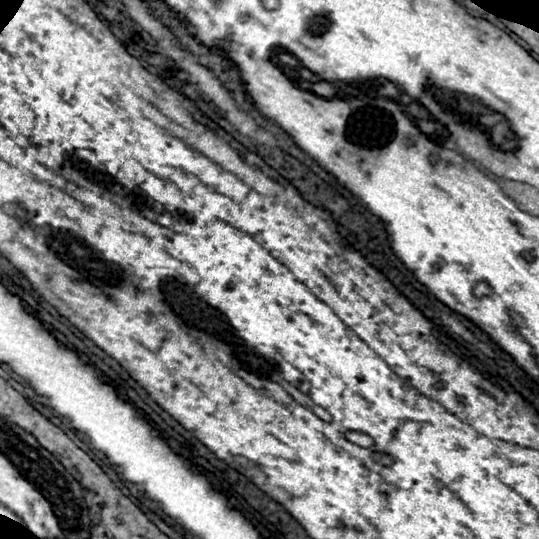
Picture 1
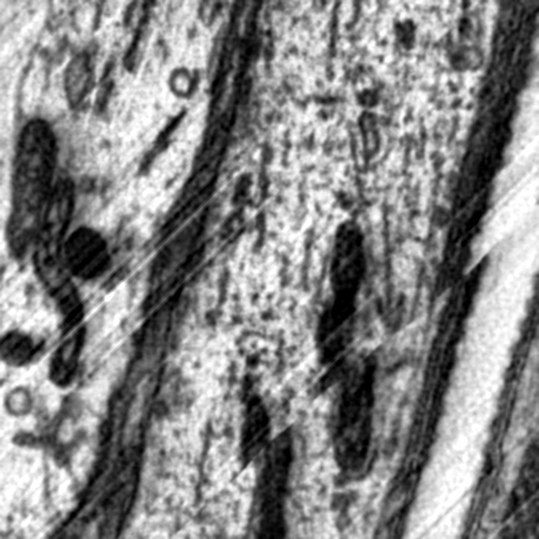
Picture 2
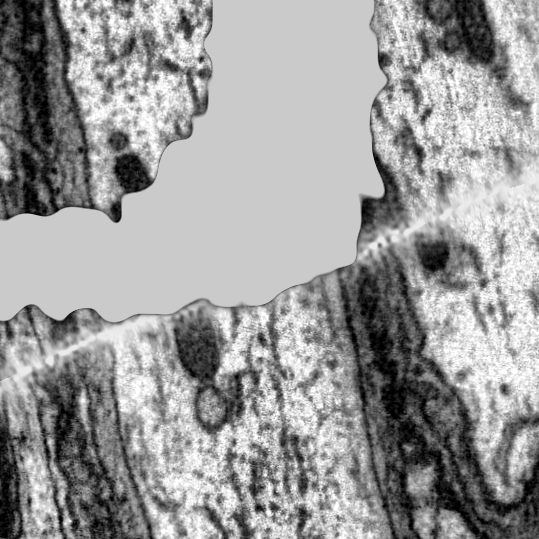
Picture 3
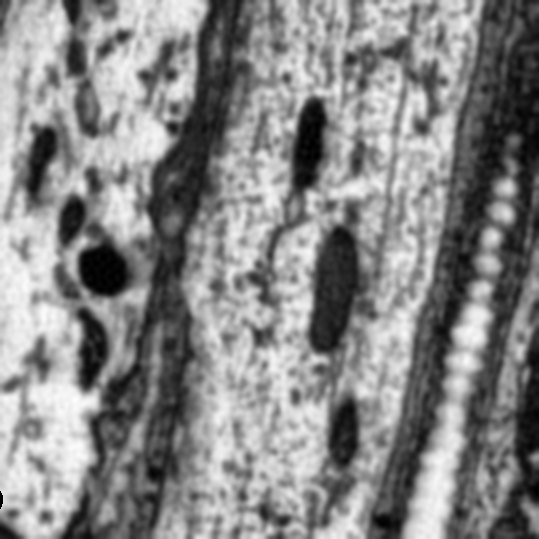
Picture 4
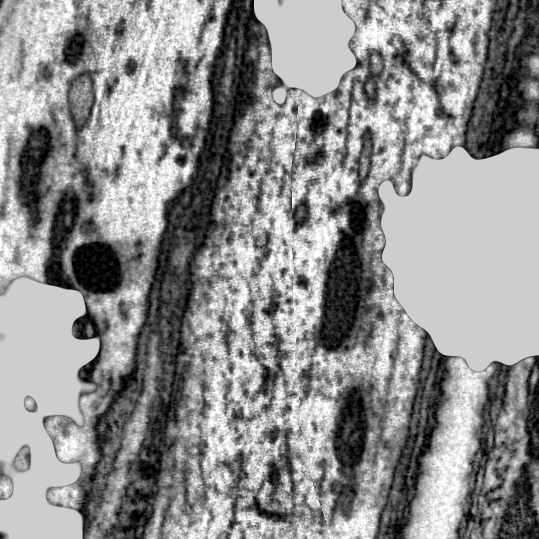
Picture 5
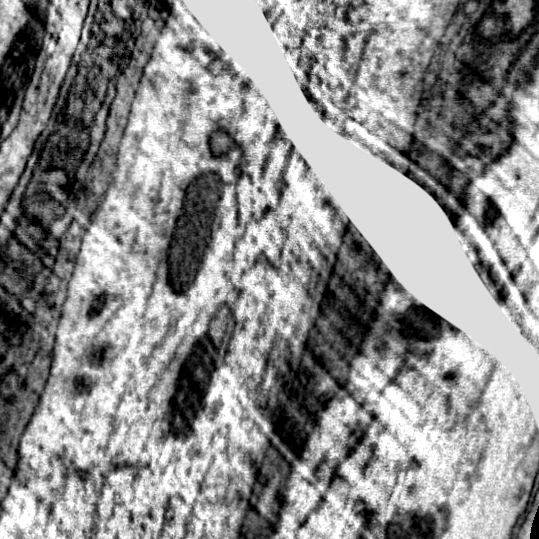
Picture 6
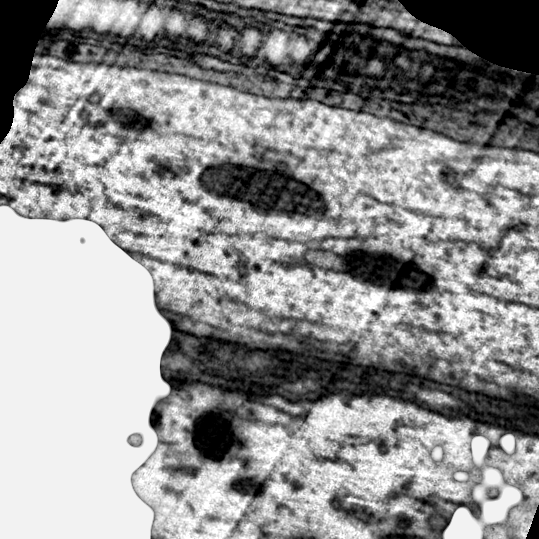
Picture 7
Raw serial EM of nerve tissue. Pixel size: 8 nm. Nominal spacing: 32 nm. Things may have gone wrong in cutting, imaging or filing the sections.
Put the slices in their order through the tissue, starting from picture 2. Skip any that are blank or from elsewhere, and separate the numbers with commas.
2, 1, 5, 4, 7, 6, 3

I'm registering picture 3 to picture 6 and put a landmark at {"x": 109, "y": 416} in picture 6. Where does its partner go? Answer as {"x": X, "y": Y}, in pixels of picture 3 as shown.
{"x": 150, "y": 113}

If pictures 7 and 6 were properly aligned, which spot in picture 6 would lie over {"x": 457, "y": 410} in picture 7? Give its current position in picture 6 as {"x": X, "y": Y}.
{"x": 265, "y": 523}

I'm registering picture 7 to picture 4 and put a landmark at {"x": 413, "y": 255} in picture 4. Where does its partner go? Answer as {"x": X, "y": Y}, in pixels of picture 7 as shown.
{"x": 327, "y": 130}

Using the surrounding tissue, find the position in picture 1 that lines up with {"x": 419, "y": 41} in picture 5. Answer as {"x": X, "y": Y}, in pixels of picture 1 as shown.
{"x": 380, "y": 506}

